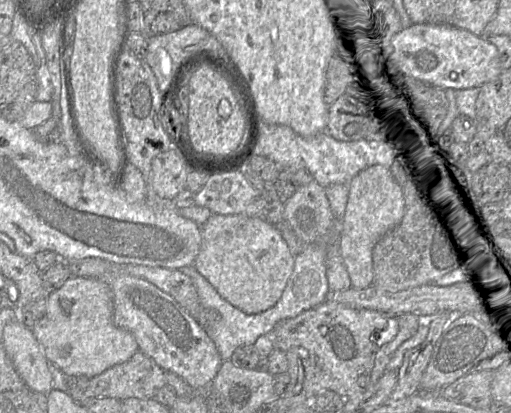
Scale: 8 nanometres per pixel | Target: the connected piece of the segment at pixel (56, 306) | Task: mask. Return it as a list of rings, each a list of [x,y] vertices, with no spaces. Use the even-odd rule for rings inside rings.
[[[71,276],[58,290],[46,294],[46,299],[46,314],[32,332],[45,357],[66,376],[97,376],[139,350],[133,334],[113,321],[113,296],[107,281]]]

